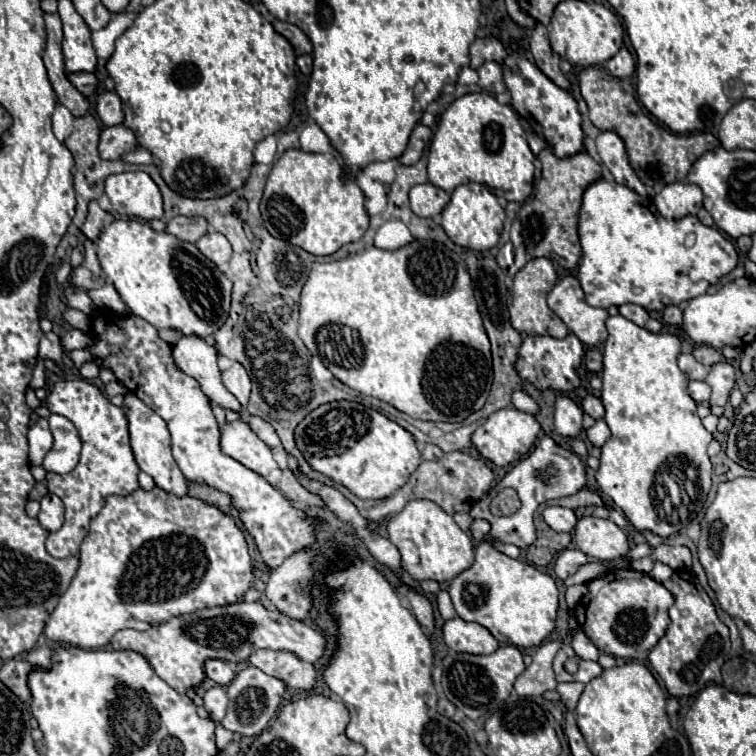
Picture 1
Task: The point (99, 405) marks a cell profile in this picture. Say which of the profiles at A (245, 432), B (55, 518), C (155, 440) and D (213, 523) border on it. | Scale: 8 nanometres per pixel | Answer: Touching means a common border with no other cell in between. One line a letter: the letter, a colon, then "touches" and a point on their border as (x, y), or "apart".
A: apart
B: touches (64, 510)
C: touches (129, 439)
D: touches (100, 511)

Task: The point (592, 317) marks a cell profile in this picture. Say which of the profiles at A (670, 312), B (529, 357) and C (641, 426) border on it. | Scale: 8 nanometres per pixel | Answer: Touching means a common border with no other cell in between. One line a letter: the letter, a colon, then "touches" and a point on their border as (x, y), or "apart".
A: apart
B: touches (578, 338)
C: touches (606, 330)

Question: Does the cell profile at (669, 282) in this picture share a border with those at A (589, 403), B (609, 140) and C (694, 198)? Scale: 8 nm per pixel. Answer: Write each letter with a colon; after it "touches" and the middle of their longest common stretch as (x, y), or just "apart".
A: apart
B: touches (628, 188)
C: touches (669, 218)

